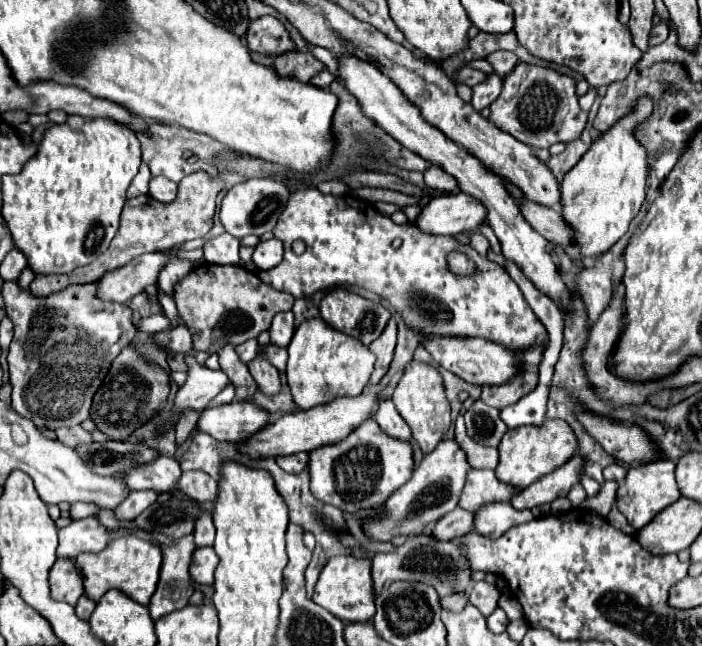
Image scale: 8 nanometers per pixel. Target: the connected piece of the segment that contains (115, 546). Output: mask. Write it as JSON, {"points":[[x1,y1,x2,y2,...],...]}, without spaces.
{"points":[[134,536,112,540,100,554,80,554,80,558,76,558,76,568,82,572,84,578,84,594,90,600,98,602,110,588,116,588,144,606,148,606,156,590,160,564,162,564,160,546]]}

